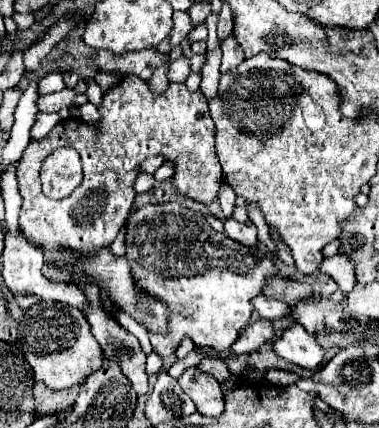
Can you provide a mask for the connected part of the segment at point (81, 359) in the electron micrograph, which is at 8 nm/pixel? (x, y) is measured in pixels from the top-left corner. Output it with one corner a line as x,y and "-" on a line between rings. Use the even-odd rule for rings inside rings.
39,302
31,306
19,324
17,342
33,368
35,380
41,380
53,390
71,388
85,382
87,376
103,364
103,348
95,340
91,326
87,326
87,318
83,318
81,310
69,304

